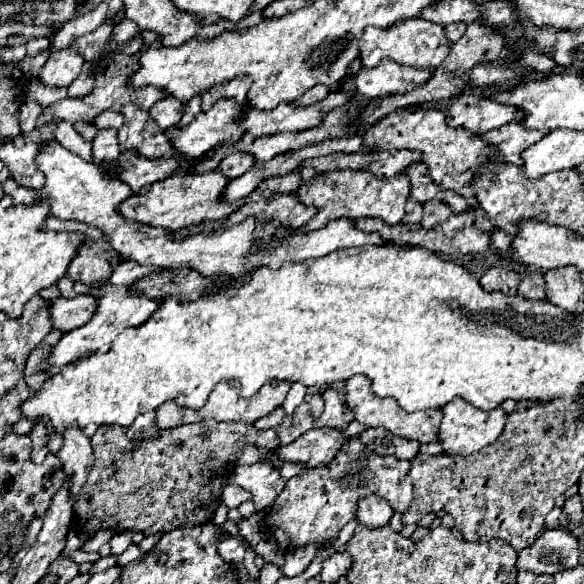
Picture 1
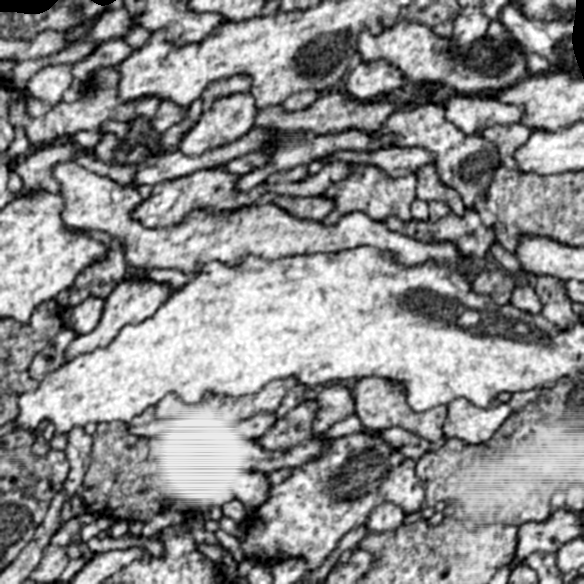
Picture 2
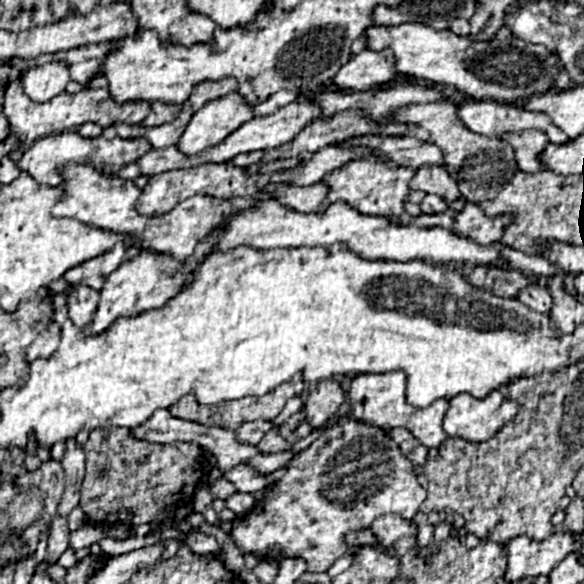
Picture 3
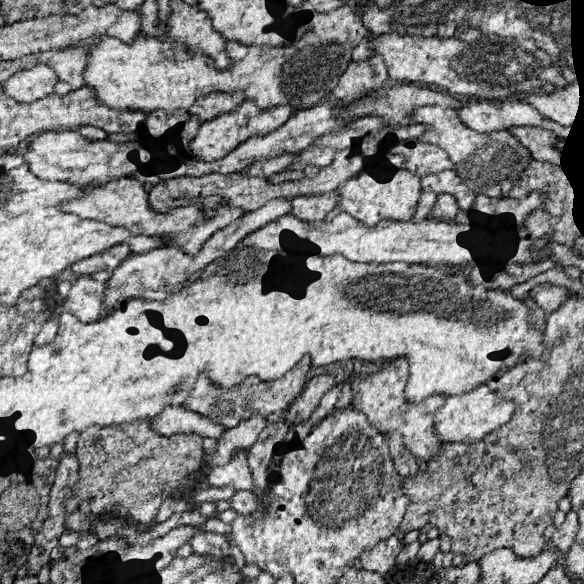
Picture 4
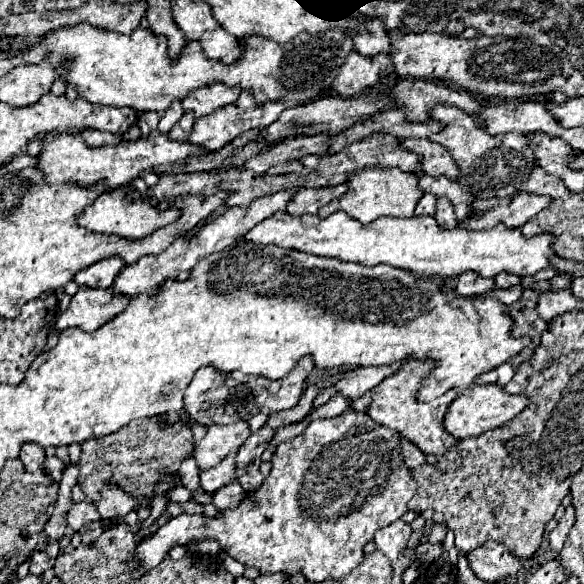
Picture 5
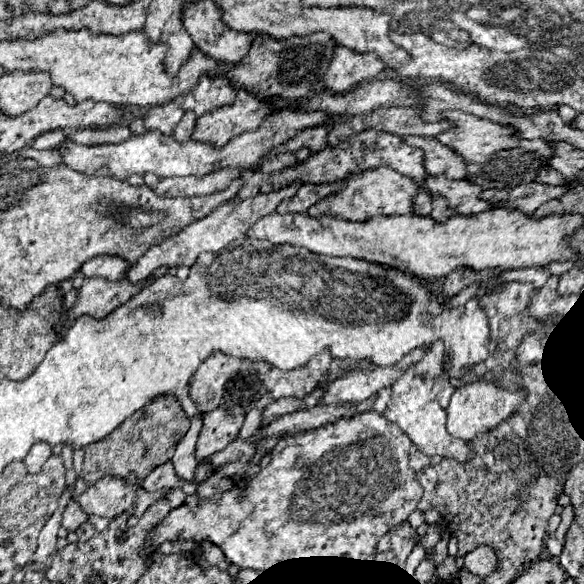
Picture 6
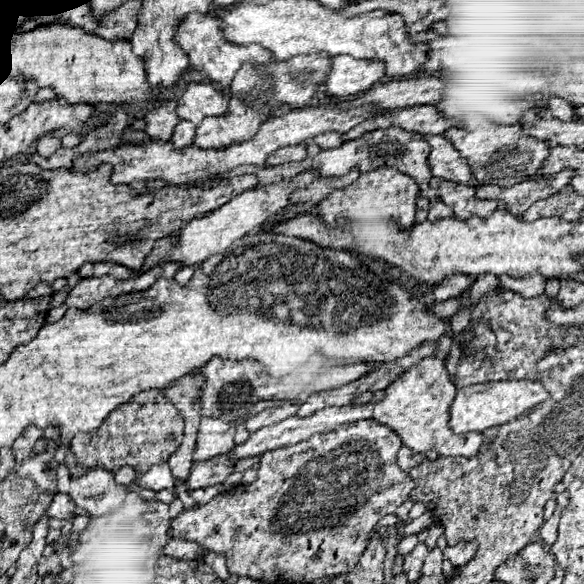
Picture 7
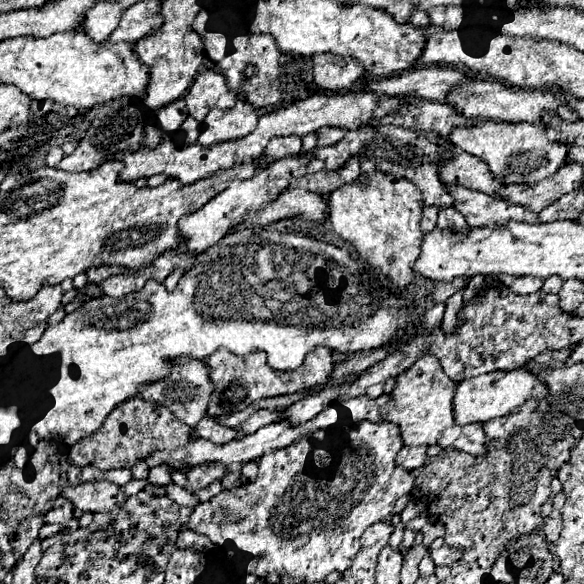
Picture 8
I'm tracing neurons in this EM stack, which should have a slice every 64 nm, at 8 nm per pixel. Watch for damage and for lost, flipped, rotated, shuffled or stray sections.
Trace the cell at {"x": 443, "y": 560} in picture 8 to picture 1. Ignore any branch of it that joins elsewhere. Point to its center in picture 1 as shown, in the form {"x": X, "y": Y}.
{"x": 557, "y": 550}

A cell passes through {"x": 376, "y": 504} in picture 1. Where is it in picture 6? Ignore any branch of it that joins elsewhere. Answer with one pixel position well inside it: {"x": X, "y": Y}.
{"x": 403, "y": 538}

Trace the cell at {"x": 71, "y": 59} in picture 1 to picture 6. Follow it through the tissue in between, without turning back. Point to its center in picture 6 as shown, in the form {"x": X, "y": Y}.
{"x": 19, "y": 91}

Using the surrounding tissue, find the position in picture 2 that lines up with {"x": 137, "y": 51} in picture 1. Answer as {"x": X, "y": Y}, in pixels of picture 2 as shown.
{"x": 138, "y": 55}

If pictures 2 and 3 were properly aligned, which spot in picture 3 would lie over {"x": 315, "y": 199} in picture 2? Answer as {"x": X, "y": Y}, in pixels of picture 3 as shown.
{"x": 303, "y": 192}

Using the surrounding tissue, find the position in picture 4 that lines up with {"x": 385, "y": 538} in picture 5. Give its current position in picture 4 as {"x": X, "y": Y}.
{"x": 375, "y": 557}

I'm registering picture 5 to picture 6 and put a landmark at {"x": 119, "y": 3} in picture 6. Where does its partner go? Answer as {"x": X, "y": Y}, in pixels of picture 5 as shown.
{"x": 115, "y": 3}

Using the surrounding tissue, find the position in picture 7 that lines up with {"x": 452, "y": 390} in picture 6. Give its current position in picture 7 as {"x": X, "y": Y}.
{"x": 455, "y": 391}

